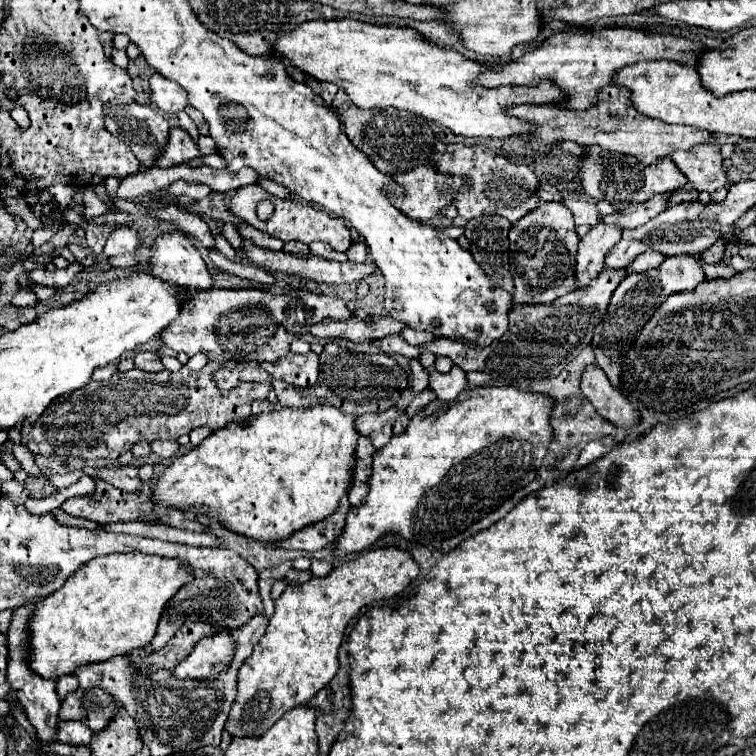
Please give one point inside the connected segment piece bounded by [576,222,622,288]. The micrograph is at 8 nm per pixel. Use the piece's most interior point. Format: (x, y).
(593, 248)

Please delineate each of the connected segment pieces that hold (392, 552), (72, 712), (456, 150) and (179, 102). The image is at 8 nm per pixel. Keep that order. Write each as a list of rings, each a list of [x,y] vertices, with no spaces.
[[[396,546],[374,548],[360,552],[354,560],[336,566],[324,578],[312,578],[300,586],[288,586],[276,600],[276,612],[270,618],[264,638],[254,646],[250,658],[246,658],[238,670],[238,694],[224,724],[232,738],[252,738],[262,736],[278,718],[284,716],[294,706],[304,706],[314,698],[338,672],[338,648],[344,636],[346,624],[358,614],[364,604],[398,596],[414,578],[418,576],[418,564],[412,556]]]
[[[78,688],[68,694],[60,708],[60,720],[80,720],[90,726],[92,732],[100,732],[108,726],[118,710],[118,702],[100,688]]]
[[[450,144],[444,154],[432,154],[428,164],[434,164],[440,174],[464,178],[464,190],[458,190],[456,198],[452,200],[452,206],[464,220],[484,214],[498,214],[514,224],[518,218],[524,218],[524,214],[530,214],[536,210],[536,206],[540,206],[540,198],[536,196],[540,186],[538,176],[528,166],[498,156],[484,144]]]
[[[154,74],[150,78],[150,86],[152,86],[152,100],[160,110],[164,110],[168,114],[176,114],[186,108],[188,94],[176,82],[170,82],[170,80],[162,78],[160,74]]]

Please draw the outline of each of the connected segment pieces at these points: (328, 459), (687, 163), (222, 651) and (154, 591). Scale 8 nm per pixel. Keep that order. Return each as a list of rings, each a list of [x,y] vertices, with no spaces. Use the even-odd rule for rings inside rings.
[[[334,406],[280,408],[256,414],[248,426],[232,424],[216,430],[200,446],[176,458],[156,480],[150,500],[162,508],[178,508],[190,520],[204,514],[218,520],[224,528],[258,542],[280,542],[288,534],[336,512],[340,498],[352,484],[354,448],[360,438],[354,430],[354,420],[354,416],[346,416]]]
[[[706,142],[704,146],[696,146],[696,150],[688,152],[674,152],[672,160],[688,182],[700,192],[712,194],[720,186],[728,184],[724,156],[720,154],[718,142]]]
[[[222,632],[198,642],[192,654],[174,668],[174,676],[192,680],[214,680],[232,662],[234,642],[230,632]]]
[[[139,552],[116,553],[110,556],[100,556],[76,570],[68,582],[48,598],[36,604],[32,618],[28,620],[28,666],[34,674],[56,680],[64,674],[74,674],[76,668],[84,664],[104,662],[120,654],[128,654],[136,648],[144,648],[150,644],[152,636],[156,634],[156,626],[162,614],[164,604],[184,586],[192,582],[192,570],[184,566],[176,558],[162,558],[162,556],[148,556]]]

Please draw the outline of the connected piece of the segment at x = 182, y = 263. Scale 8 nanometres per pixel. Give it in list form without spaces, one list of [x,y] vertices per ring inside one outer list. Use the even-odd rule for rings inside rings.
[[[160,234],[150,252],[156,278],[184,290],[210,290],[214,286],[200,252],[184,234]]]

